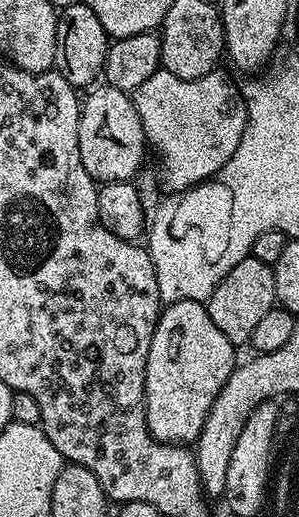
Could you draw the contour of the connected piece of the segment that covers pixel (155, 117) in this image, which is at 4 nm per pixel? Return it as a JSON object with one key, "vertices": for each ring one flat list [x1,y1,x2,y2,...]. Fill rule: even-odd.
{"vertices":[[160,68,133,92,143,137,155,149,163,167,159,182,164,195,179,194,191,186,206,182,237,152,247,127,248,99,227,74,212,72,197,80,181,80,173,72]]}

